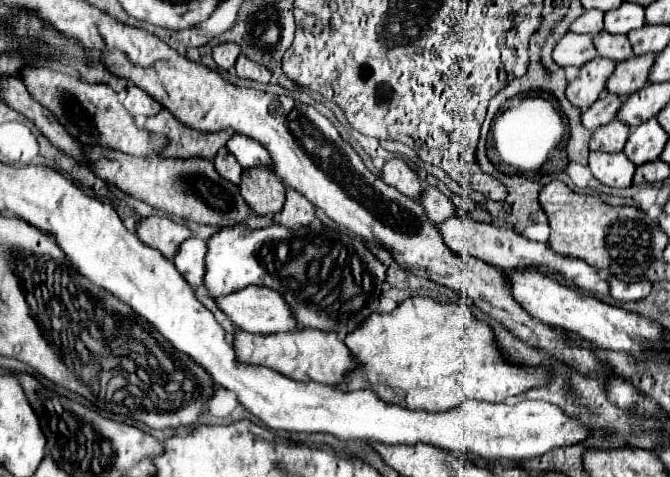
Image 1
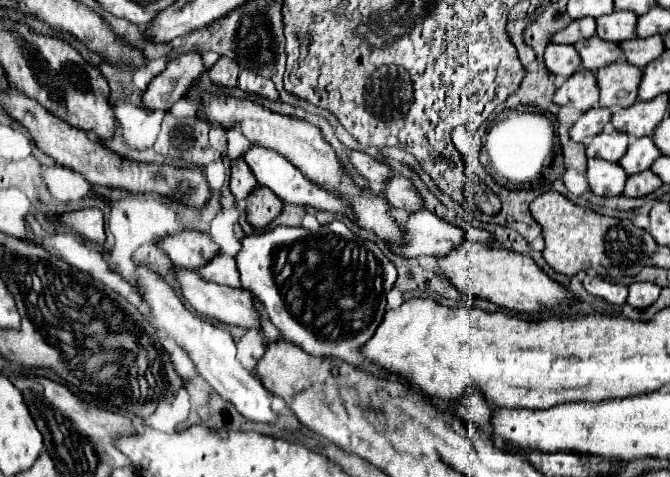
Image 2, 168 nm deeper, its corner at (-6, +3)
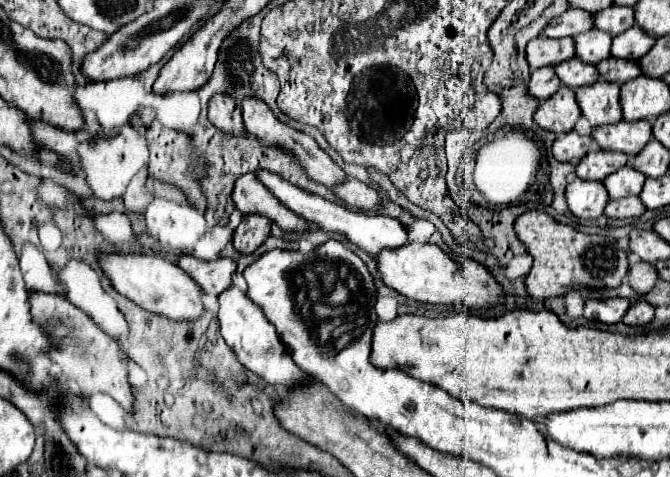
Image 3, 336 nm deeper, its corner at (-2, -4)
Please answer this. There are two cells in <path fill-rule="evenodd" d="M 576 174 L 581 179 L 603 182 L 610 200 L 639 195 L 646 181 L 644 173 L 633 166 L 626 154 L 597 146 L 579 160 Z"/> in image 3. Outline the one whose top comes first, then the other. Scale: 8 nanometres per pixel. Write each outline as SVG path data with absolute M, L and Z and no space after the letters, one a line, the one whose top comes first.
M595 146L576 164L576 174L581 179L602 182L608 175L617 171L629 161L629 157L624 153L600 149Z
M630 160L623 167L608 175L602 182L609 192L610 200L612 200L639 195L645 181L644 173L637 170Z

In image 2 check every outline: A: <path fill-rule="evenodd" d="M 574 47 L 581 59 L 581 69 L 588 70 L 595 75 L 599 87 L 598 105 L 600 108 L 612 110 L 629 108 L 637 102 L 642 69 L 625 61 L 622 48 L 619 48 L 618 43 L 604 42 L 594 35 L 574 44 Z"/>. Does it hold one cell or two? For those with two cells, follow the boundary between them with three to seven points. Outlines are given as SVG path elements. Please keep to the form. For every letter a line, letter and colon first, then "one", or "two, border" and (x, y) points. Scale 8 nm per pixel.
A: two, border (623, 59), (621, 58), (603, 65), (594, 73)

